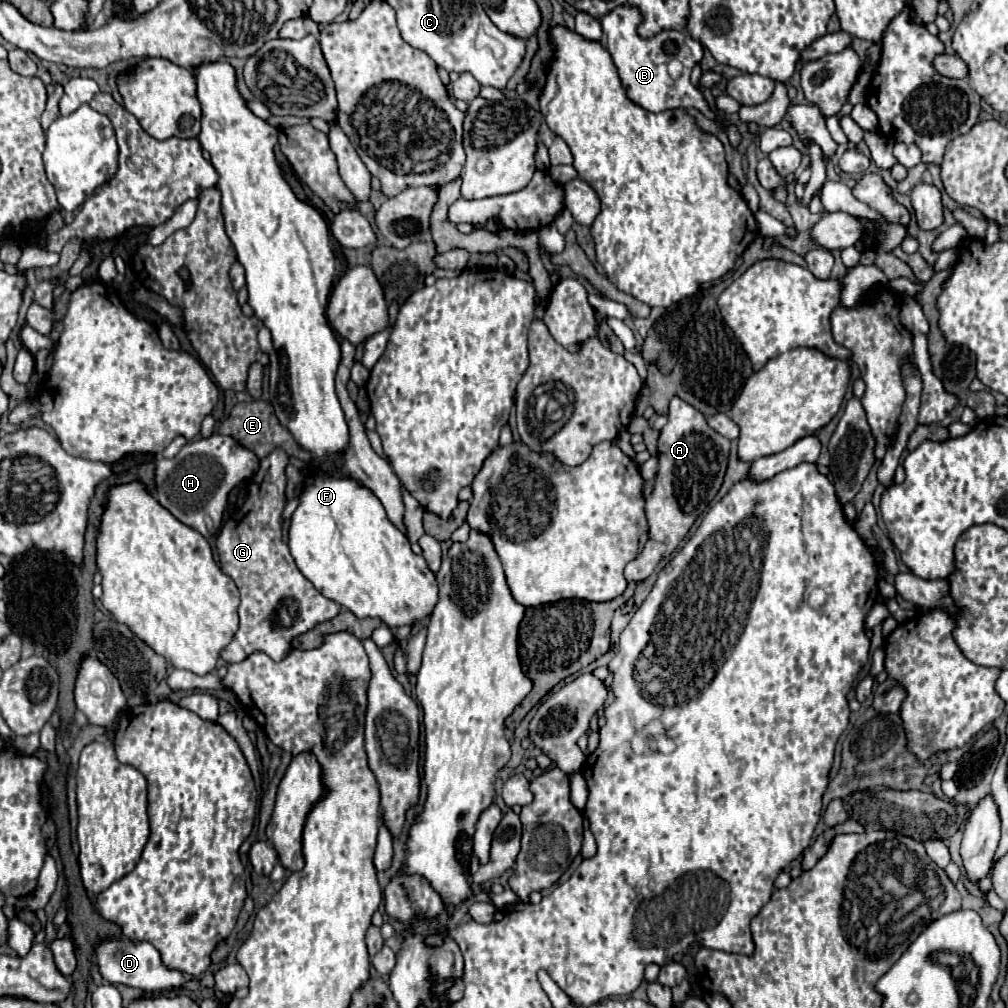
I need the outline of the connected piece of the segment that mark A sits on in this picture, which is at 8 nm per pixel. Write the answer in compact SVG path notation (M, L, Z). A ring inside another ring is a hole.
M681 398L669 404L669 422L659 434L659 472L651 496L645 500L645 516L649 522L649 540L641 554L625 566L625 578L633 582L647 580L665 556L687 536L697 516L719 492L729 456L729 440L707 426L705 416Z

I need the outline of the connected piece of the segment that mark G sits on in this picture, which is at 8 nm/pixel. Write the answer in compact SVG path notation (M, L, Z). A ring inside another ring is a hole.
M273 450L267 458L261 460L259 472L263 472L263 480L259 482L259 492L249 496L249 500L245 500L245 504L229 520L223 522L223 526L217 534L217 556L219 556L221 570L233 578L233 582L237 584L237 588L241 592L239 630L237 630L233 642L221 654L221 658L227 660L229 664L243 662L245 658L249 658L255 652L265 652L269 658L279 662L279 660L287 658L287 654L293 648L291 642L299 634L305 634L307 630L311 630L311 626L317 626L319 622L327 622L327 620L335 618L341 610L341 606L337 602L321 596L315 590L315 586L297 570L287 544L281 540L281 526L283 526L281 512L285 508L285 466L287 466L287 462L289 462L289 458L287 458L285 450ZM285 600L293 600L295 608L285 608L283 606Z

